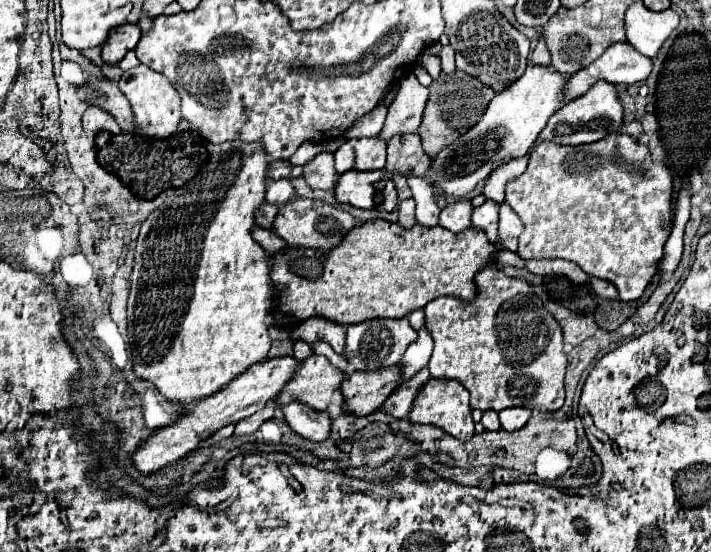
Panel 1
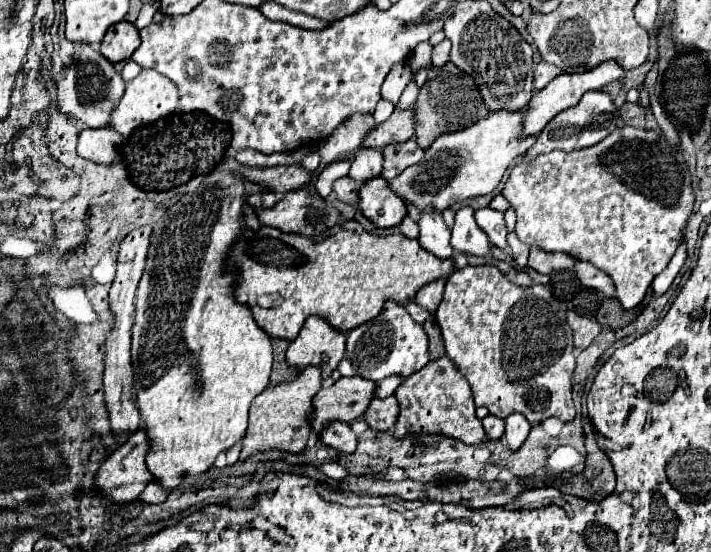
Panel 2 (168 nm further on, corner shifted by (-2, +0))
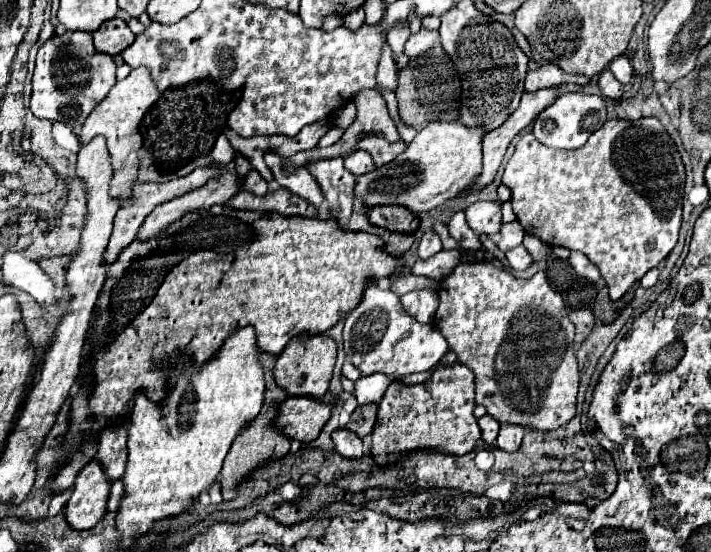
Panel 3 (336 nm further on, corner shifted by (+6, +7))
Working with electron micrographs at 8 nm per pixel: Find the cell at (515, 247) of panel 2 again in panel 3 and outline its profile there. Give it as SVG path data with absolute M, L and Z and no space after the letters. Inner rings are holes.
M521 244L515 246L515 248L511 248L511 250L507 250L507 252L505 252L505 258L507 258L507 262L509 262L509 266L511 266L513 270L525 270L527 266L533 264L529 252L527 252Z

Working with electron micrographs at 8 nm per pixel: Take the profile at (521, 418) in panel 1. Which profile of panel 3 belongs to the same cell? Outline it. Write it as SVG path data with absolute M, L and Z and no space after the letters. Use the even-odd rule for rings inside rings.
M501 424L495 446L505 450L505 452L515 452L521 446L521 440L523 440L523 426Z

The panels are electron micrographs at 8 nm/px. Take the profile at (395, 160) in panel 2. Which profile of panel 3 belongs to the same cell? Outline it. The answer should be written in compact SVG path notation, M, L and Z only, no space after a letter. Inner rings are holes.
M367 136L367 138L363 138L363 140L355 146L355 150L365 150L365 152L369 152L369 154L373 156L377 168L389 164L389 162L391 162L393 158L397 158L405 148L407 148L407 144L405 144L403 140L391 144L391 142L385 142L385 138L379 138L379 136Z

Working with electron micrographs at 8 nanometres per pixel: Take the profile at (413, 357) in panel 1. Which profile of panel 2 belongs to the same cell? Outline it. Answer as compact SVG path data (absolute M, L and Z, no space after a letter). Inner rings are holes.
M389 377L385 381L379 381L377 383L377 391L375 391L375 397L389 397L395 393L395 389L401 385L401 381L397 381L397 377Z

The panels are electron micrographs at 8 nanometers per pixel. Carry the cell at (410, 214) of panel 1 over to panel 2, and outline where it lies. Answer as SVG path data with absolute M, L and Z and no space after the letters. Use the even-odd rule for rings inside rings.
M407 215L405 217L405 221L399 225L399 229L401 229L401 233L405 235L405 237L409 237L409 239L417 239L419 237L419 227L417 227L417 223Z

